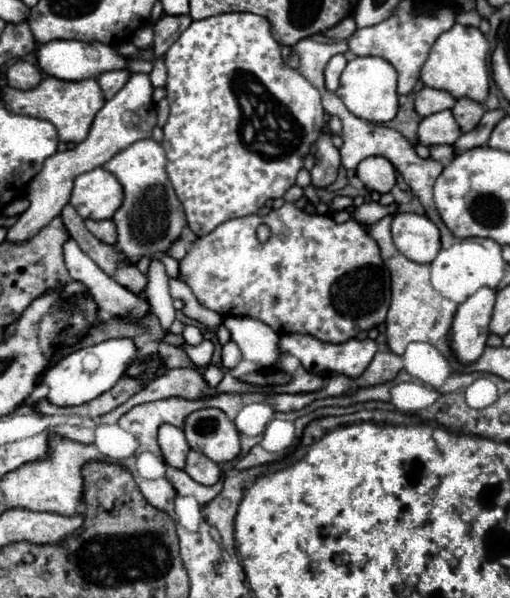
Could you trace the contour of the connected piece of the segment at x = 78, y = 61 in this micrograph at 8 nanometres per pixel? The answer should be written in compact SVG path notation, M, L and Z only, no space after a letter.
M50 41L44 45L36 47L36 57L38 57L38 65L46 75L64 79L64 81L80 81L80 79L88 79L88 77L96 77L104 71L110 69L122 69L128 67L134 73L150 73L152 71L152 61L148 59L124 59L116 53L114 47L110 45L102 45L102 43L92 42L86 43L82 41Z

